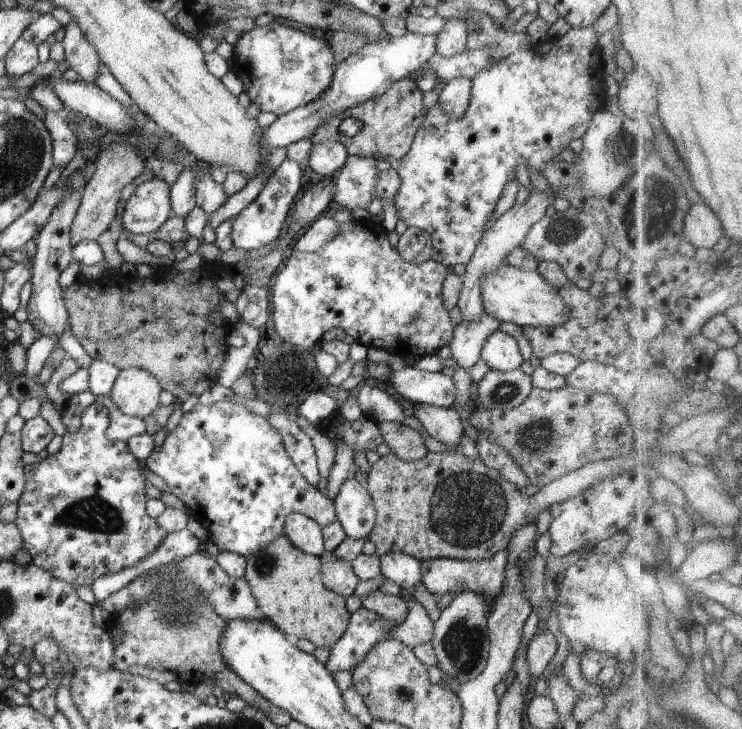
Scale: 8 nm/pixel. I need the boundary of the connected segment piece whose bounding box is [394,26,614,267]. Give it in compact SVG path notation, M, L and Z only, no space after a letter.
M593 26L588 28L573 27L564 36L550 38L547 42L537 43L536 45L532 45L528 50L518 50L506 57L502 62L496 62L494 66L490 66L486 70L480 70L480 74L476 74L471 80L471 98L469 106L462 118L454 118L454 116L446 114L442 110L439 101L433 107L427 109L426 115L422 120L422 125L416 132L416 137L412 142L410 150L401 159L402 166L400 166L400 170L397 172L400 180L402 180L402 184L400 184L400 190L398 190L396 198L394 198L394 206L398 218L403 220L408 227L424 230L429 235L434 250L431 260L446 267L455 267L457 264L467 265L470 258L472 258L472 254L476 251L478 244L482 241L487 230L486 222L491 219L497 202L502 196L504 186L511 180L518 180L516 175L518 166L524 163L528 172L532 172L534 169L542 174L542 170L548 164L548 160L560 158L562 150L568 147L572 140L585 136L595 114L606 106L612 105L610 88L614 75L608 63L608 56L601 56L600 58L600 52L596 50L598 43L607 44L609 40L597 34L596 30L593 30Z

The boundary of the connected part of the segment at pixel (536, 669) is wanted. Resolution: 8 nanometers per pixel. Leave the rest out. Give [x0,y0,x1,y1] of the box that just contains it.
[526,628,557,681]

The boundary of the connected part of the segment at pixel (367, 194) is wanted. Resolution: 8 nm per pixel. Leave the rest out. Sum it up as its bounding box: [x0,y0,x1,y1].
[332,156,377,212]

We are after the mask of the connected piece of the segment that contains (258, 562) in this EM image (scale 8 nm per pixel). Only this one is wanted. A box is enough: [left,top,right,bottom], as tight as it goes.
[243,536,351,648]

